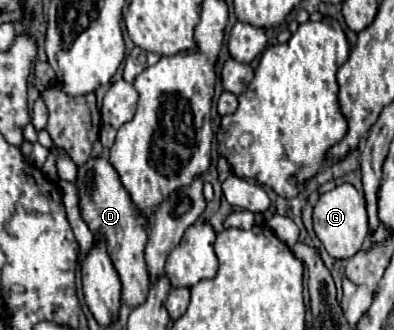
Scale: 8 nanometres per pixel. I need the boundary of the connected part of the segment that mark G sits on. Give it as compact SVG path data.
M343 183L339 187L335 187L333 191L323 193L313 211L313 227L331 257L335 257L335 259L353 257L361 249L361 245L369 233L363 195L349 183Z

